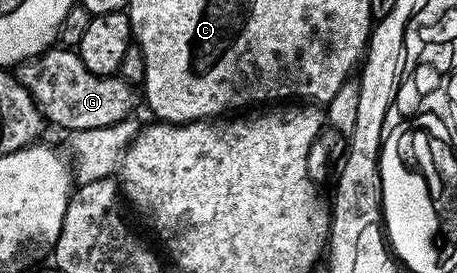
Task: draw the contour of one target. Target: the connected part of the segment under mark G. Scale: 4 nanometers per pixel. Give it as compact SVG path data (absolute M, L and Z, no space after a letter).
M53 48L26 62L21 62L18 67L20 83L32 94L36 106L44 116L45 123L61 126L64 132L85 130L86 128L106 128L110 124L118 124L128 118L127 114L136 106L138 94L134 91L133 83L125 82L119 76L101 76L90 72L86 64L82 64L79 53L72 48Z

